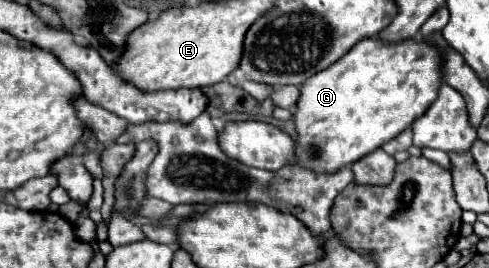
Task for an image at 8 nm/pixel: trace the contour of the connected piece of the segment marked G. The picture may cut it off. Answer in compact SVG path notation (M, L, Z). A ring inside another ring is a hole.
M380 37L362 39L356 43L338 63L330 69L320 71L312 79L306 79L296 105L296 163L310 167L314 171L336 171L338 167L350 165L372 153L382 143L394 139L404 129L408 129L416 117L420 117L436 99L438 87L442 85L442 51L430 41L404 39L398 43L386 43Z

